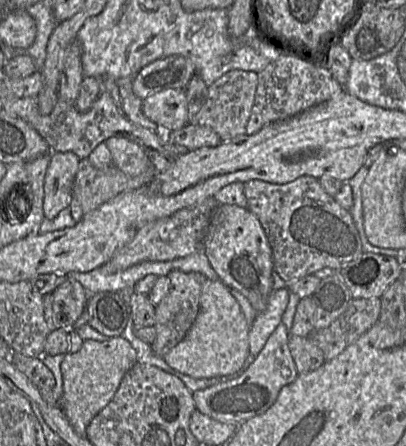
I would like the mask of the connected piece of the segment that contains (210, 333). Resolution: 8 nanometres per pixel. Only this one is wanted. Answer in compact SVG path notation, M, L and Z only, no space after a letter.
M206 279L200 295L197 317L185 338L163 360L173 369L196 379L213 378L237 372L249 356L249 329L240 305L230 288L220 279Z

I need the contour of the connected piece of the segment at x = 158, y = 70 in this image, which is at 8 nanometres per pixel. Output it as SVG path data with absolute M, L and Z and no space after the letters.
M171 55L144 66L132 78L132 89L143 100L167 89L184 89L194 74L194 66L188 58Z

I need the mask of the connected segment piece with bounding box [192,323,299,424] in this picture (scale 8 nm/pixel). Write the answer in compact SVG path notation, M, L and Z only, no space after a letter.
M280 323L239 377L192 392L196 410L219 422L235 424L267 411L275 403L280 390L299 376L289 349L290 336L290 330Z

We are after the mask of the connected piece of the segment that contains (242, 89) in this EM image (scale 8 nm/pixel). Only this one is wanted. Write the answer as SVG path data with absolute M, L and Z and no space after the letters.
M231 70L223 74L207 87L207 96L198 113L197 124L213 129L219 135L221 142L244 135L251 115L257 83L256 72Z

